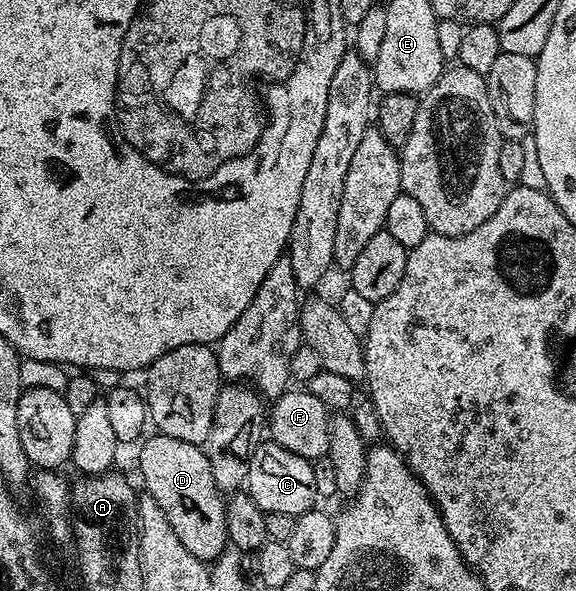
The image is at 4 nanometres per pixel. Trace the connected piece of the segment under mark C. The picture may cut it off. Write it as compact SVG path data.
M264 440L257 451L253 451L253 459L249 459L245 492L264 513L280 513L296 518L299 514L306 513L317 501L313 464L301 455L293 455L293 451L285 451L285 447L281 447L276 441Z

